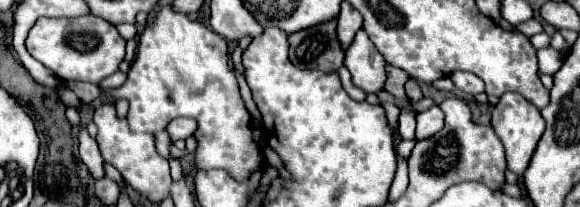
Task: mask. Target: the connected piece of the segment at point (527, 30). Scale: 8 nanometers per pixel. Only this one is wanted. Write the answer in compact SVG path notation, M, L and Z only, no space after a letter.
M529 19L529 21L521 23L517 29L519 29L521 33L525 33L527 37L531 37L531 35L537 35L537 33L543 33L543 25L541 25L537 19Z

